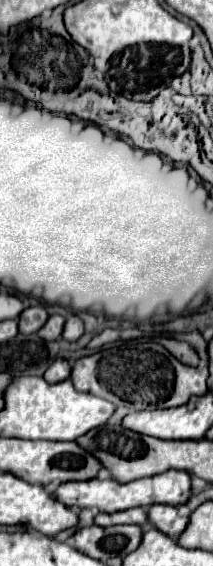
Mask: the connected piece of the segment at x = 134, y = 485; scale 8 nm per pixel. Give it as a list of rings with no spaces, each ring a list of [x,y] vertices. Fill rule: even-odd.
[[[166,471],[156,477],[146,477],[146,479],[136,479],[130,483],[116,483],[114,479],[90,479],[90,481],[70,481],[64,483],[56,489],[56,497],[68,505],[68,507],[96,507],[106,513],[114,511],[126,511],[132,507],[148,507],[154,503],[164,503],[164,505],[182,505],[190,499],[192,493],[192,477],[186,471]]]

